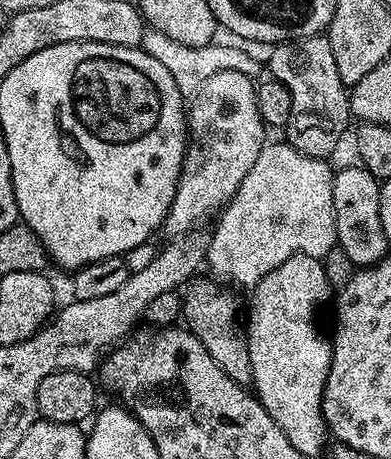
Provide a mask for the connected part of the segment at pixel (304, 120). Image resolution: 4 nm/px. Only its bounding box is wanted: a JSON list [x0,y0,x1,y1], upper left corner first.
[268,35,352,160]

